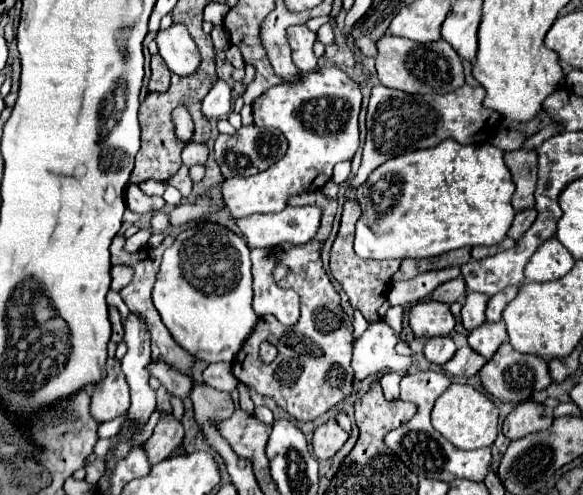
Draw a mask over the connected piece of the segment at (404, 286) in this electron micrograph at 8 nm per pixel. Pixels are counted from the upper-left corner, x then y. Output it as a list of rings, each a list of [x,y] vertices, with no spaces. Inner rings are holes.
[[[449,267],[449,269],[433,269],[427,273],[419,273],[417,277],[409,279],[409,281],[399,281],[393,283],[387,299],[391,305],[407,305],[407,303],[415,303],[423,297],[427,297],[429,293],[433,293],[433,289],[437,289],[441,283],[451,281],[455,277],[461,275],[459,267]]]

